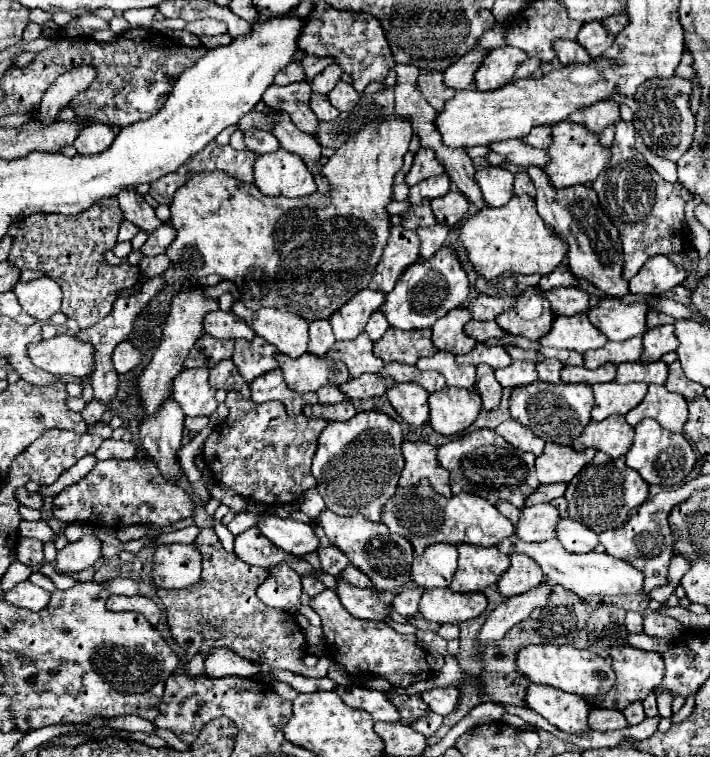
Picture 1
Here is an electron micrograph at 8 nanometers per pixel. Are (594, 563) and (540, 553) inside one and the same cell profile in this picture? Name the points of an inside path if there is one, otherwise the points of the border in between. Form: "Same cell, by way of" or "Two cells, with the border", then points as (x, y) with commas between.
Same cell, by way of (567, 561)

